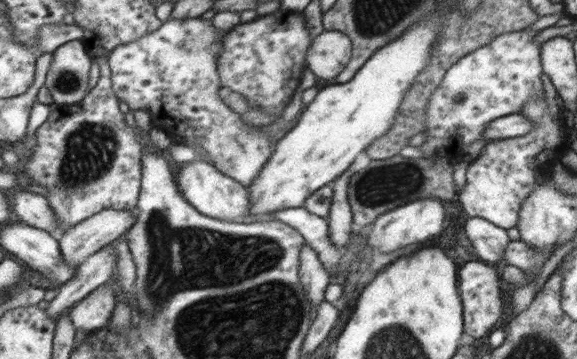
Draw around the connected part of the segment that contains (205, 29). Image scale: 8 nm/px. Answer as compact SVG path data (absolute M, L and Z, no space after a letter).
M201 17L186 20L170 20L162 23L156 32L142 36L132 43L124 43L115 47L108 54L107 60L111 69L112 91L116 98L124 101L130 109L146 109L152 119L152 124L164 128L168 135L174 137L174 142L186 143L192 141L200 145L218 171L239 181L247 188L272 155L271 138L262 132L262 126L250 126L240 120L239 113L234 112L222 100L226 89L222 88L217 68L217 55L222 49L222 41L228 31L217 30L212 19L203 21Z

